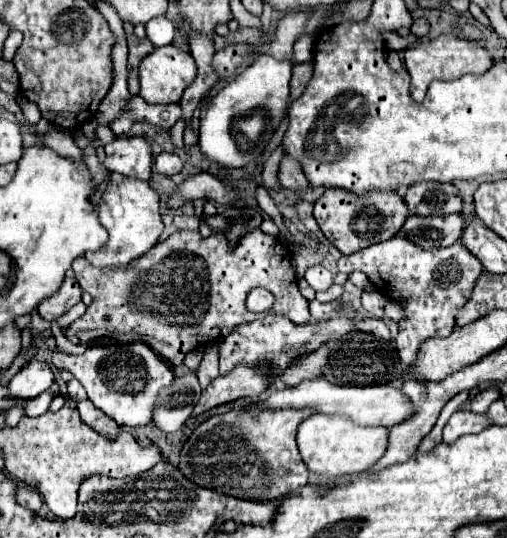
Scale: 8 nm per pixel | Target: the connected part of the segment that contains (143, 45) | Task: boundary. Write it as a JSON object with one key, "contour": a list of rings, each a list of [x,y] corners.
{"contour":[[[125,27],[125,33],[127,33],[127,43],[129,43],[129,59],[127,59],[127,71],[129,71],[129,79],[127,79],[127,85],[129,85],[129,91],[139,91],[137,89],[137,67],[139,67],[139,59],[143,59],[143,55],[151,53],[153,51],[153,43],[149,39],[137,39],[133,35],[133,27]]]}

